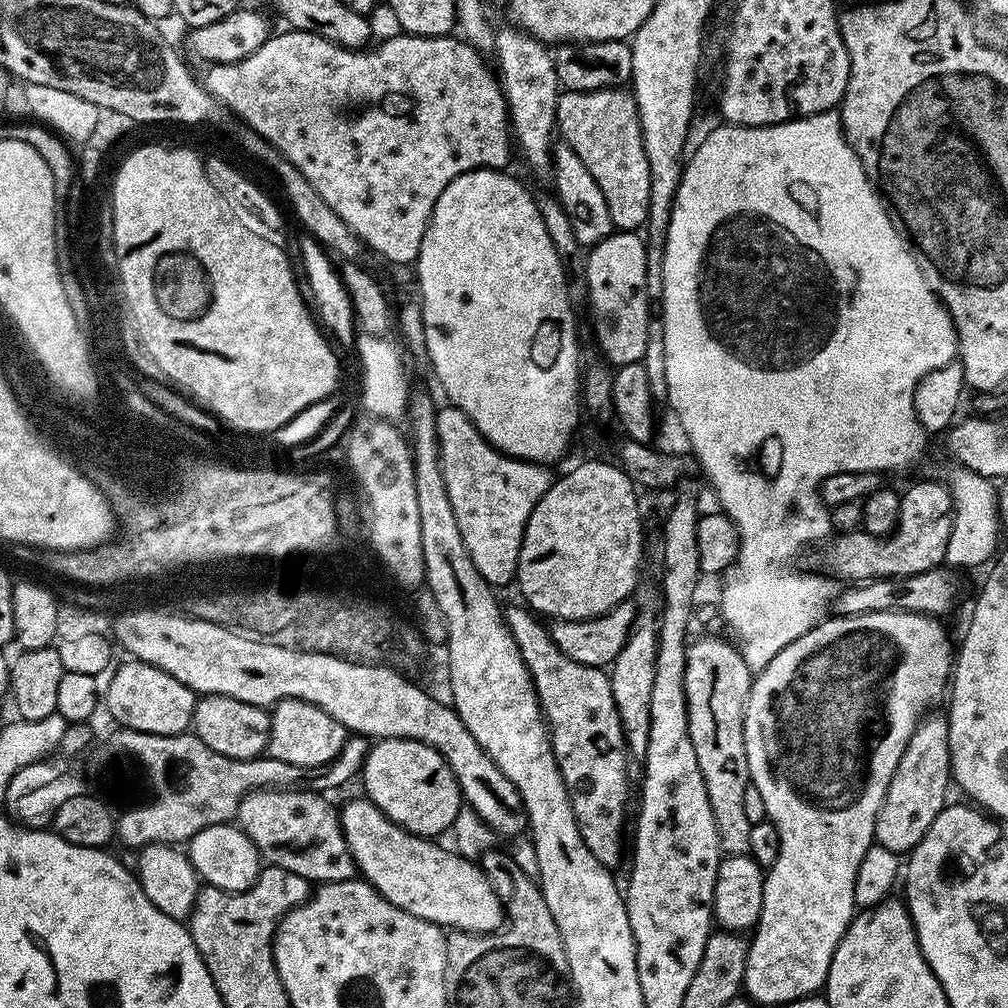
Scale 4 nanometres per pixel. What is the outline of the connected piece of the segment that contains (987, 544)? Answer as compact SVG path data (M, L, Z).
M928 462L920 472L925 480L943 483L951 494L952 528L944 555L945 563L954 568L978 566L986 561L989 563L997 553L998 530L1001 531L1002 528L997 510L997 487L989 477L955 462L948 464Z

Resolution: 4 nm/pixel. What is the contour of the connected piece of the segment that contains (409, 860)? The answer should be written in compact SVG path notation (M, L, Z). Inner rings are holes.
M352 800L338 812L340 825L346 838L348 852L354 858L359 875L386 897L394 906L422 918L426 922L439 924L445 930L457 932L499 932L506 920L501 893L492 889L490 881L478 863L473 862L455 850L443 848L435 839L416 836L398 826L372 800Z

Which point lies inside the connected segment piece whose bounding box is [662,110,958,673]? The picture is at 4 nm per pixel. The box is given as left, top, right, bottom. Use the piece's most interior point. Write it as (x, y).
(797, 326)

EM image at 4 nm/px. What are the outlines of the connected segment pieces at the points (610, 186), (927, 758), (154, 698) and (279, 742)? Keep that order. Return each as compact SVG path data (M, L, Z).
M623 87L600 88L594 92L561 91L558 98L558 106L556 107L556 127L559 139L568 144L570 150L574 150L574 154L578 154L578 158L582 158L582 163L586 165L586 170L590 170L590 174L594 174L594 182L598 182L598 186L602 190L602 198L606 198L606 206L610 210L613 229L622 232L636 232L643 229L647 225L648 211L650 210L650 166L647 165L646 150L643 148L642 126L639 122L639 110L633 93Z
M940 714L940 716L932 715L925 715L921 719L920 724L910 738L910 742L906 742L906 748L902 750L902 758L898 762L898 768L894 770L894 778L890 778L890 786L886 790L886 798L876 815L875 843L879 847L897 854L911 852L912 847L924 837L926 830L930 830L930 822L934 822L934 818L938 818L938 814L949 799L948 784L950 788L952 759L950 758L948 717L944 714Z
M135 658L126 660L112 676L108 688L104 690L104 706L118 722L119 727L135 732L174 734L187 731L191 727L197 695L192 689L178 682L152 664L142 663Z
M280 700L271 709L272 725L268 735L267 755L278 758L294 766L318 768L329 764L342 750L346 739L346 730L326 710L314 706L305 700Z

